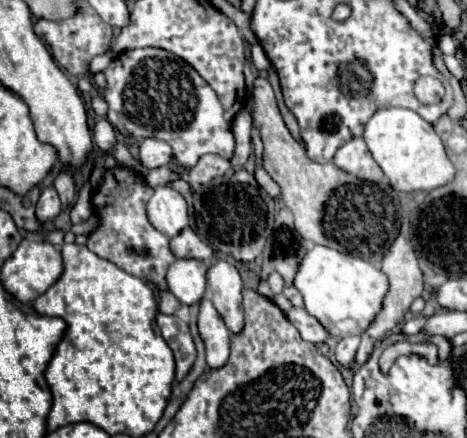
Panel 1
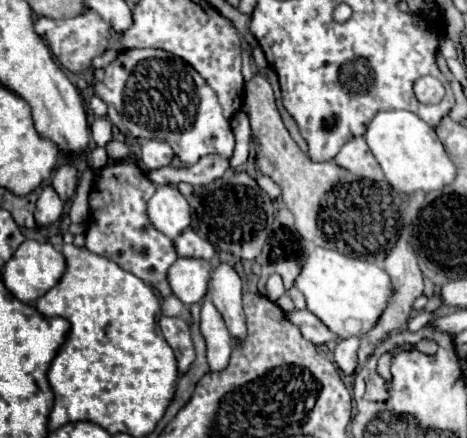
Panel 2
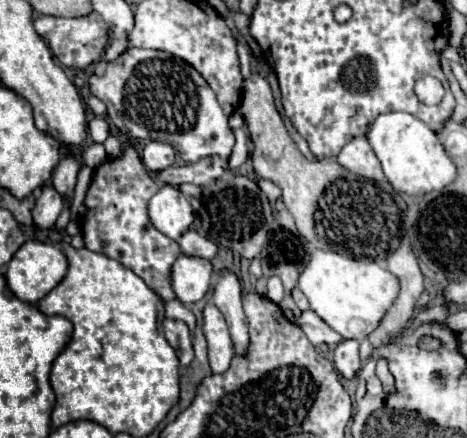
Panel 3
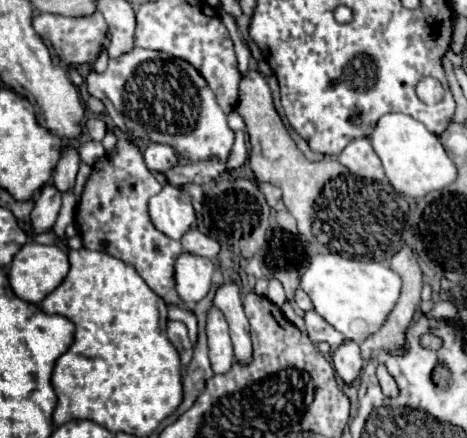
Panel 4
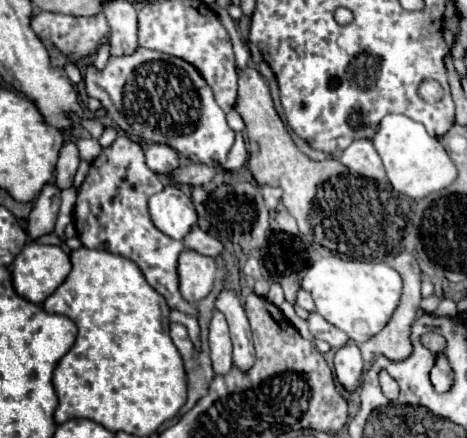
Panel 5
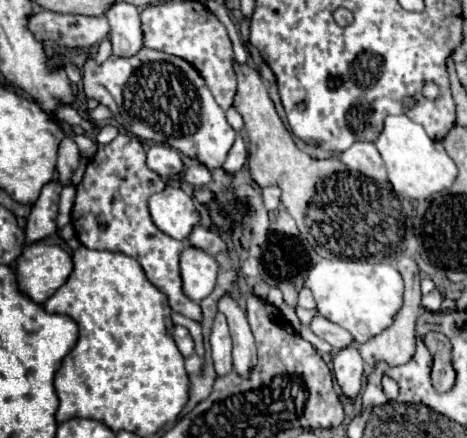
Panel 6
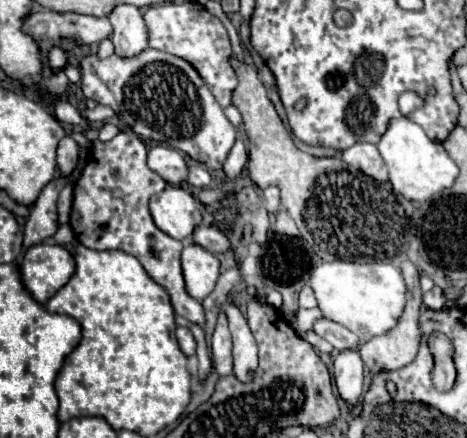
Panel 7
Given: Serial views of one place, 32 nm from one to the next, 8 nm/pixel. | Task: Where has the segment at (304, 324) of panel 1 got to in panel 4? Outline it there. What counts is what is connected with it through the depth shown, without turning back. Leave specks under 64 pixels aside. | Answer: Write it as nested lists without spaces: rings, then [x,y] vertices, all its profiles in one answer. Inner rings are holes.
[[[310,310],[310,312],[304,314],[304,324],[306,324],[308,338],[310,338],[314,344],[328,342],[328,344],[332,344],[332,346],[336,348],[336,346],[340,346],[340,344],[344,342],[344,336],[340,336],[340,332],[336,332],[322,316],[318,316],[314,310]]]

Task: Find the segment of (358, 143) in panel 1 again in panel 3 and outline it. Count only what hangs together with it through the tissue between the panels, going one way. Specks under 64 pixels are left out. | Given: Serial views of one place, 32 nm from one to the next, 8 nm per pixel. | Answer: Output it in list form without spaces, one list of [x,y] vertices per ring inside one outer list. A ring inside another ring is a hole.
[[[364,136],[350,140],[342,148],[342,152],[336,156],[336,162],[362,178],[376,180],[376,182],[384,178],[382,166],[380,166],[376,154],[372,152],[372,148],[368,146],[368,140]]]

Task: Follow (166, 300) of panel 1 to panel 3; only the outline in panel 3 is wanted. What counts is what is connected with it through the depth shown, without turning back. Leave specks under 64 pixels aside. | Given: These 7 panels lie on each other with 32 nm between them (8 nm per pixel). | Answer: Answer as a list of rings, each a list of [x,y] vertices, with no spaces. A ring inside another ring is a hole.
[[[178,298],[164,302],[164,312],[166,312],[166,316],[168,316],[168,318],[178,318],[178,320],[184,320],[184,322],[190,326],[190,330],[192,330],[192,328],[194,328],[194,324],[196,324],[194,314],[190,312],[190,308],[186,308],[186,306],[184,306]]]

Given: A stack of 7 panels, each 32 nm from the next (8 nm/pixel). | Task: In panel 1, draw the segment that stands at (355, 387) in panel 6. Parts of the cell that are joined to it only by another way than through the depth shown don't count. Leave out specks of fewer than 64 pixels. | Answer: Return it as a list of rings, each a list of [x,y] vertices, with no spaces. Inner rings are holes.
[[[346,336],[346,338],[342,338],[338,342],[338,346],[336,346],[336,358],[338,358],[338,362],[344,364],[344,366],[350,366],[354,362],[358,344],[360,344],[360,336]]]

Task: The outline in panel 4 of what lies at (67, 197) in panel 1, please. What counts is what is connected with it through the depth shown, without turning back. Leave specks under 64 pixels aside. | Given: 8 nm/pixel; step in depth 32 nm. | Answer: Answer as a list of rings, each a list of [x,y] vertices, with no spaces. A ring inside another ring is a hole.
[[[70,146],[62,152],[62,158],[54,170],[54,186],[60,190],[60,192],[72,192],[74,188],[74,180],[76,180],[76,172],[78,172],[78,164],[80,164],[80,158],[78,158],[78,152]]]

